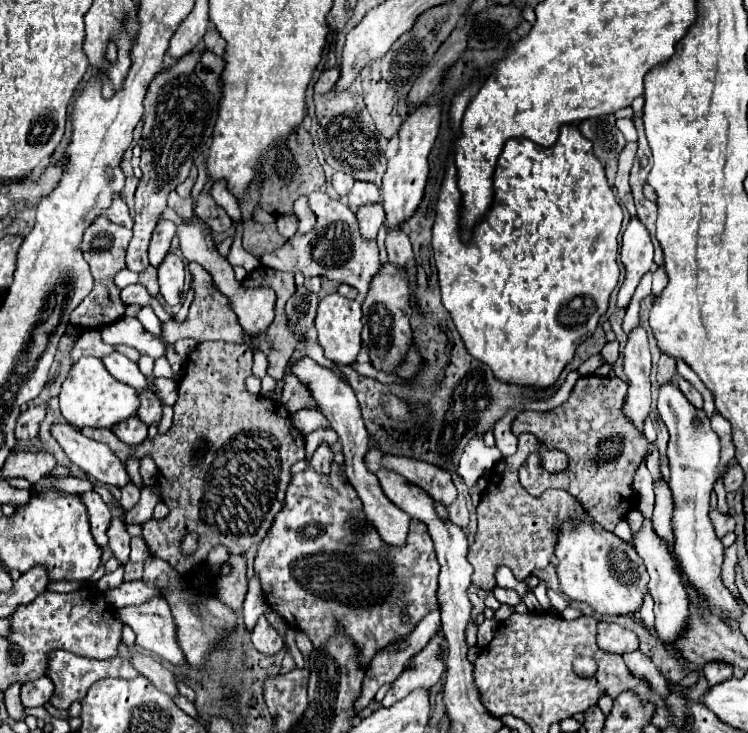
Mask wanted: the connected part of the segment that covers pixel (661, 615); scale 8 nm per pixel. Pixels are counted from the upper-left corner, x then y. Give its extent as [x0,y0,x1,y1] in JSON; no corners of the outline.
[634,520,690,652]

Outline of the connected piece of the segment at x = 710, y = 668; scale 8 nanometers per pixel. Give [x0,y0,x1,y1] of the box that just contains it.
[704,662,732,684]

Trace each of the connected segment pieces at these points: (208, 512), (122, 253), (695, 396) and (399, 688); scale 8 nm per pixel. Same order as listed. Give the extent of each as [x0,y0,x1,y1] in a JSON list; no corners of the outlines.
[[84,340,306,574],[70,216,132,328],[676,376,702,408],[382,628,444,706]]

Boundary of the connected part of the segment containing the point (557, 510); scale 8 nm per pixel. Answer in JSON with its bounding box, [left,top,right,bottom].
[468,434,586,590]

